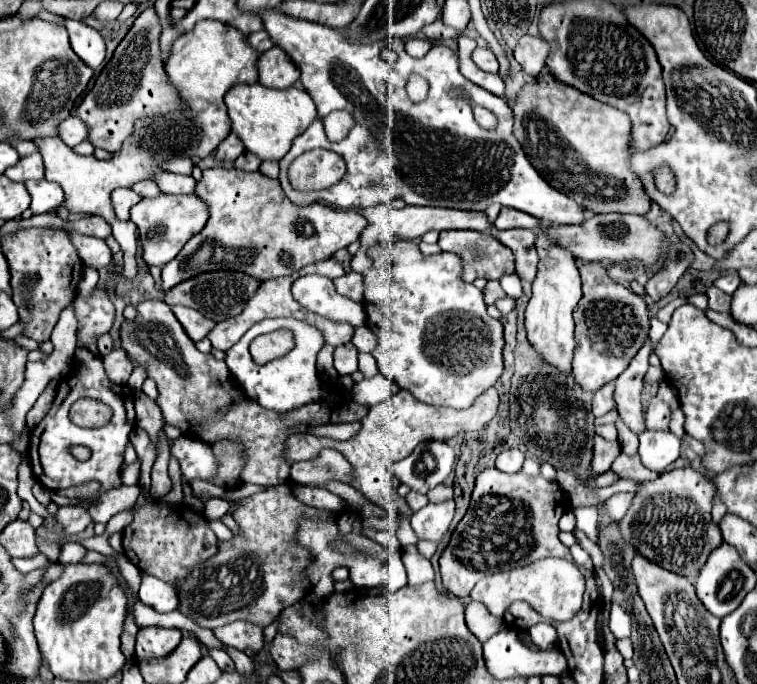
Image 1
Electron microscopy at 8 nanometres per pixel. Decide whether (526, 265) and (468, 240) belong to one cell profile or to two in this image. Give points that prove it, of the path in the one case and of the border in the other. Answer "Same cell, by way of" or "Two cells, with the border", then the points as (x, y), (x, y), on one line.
Two cells, with the border (489, 232), (490, 235), (497, 237), (498, 241), (501, 241), (512, 250), (515, 257), (515, 272)

